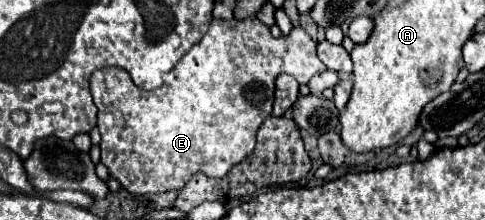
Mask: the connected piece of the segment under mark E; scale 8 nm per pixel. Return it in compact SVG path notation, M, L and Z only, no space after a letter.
M257 17L243 21L213 19L209 33L181 57L181 61L165 75L159 89L139 89L129 73L119 67L95 71L91 75L91 95L99 109L97 127L101 133L101 163L109 169L109 175L133 195L183 189L195 173L205 173L217 179L225 177L233 165L241 163L255 149L257 129L267 115L271 115L275 77L286 73L301 85L327 69L317 57L315 45L317 43L303 27L293 27L287 37L275 39L269 27Z

